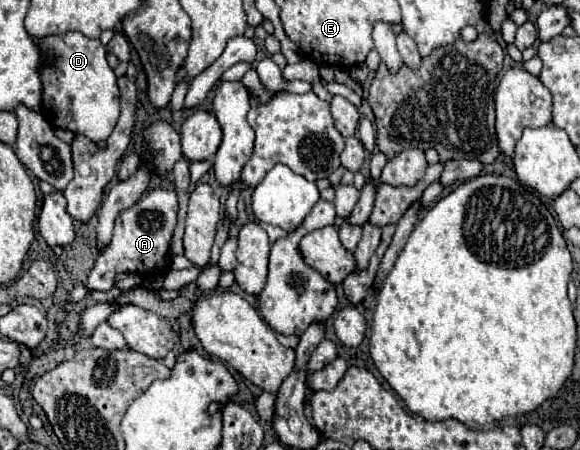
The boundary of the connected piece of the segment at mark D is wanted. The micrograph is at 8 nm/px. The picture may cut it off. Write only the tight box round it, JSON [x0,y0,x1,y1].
[38,31,120,141]

